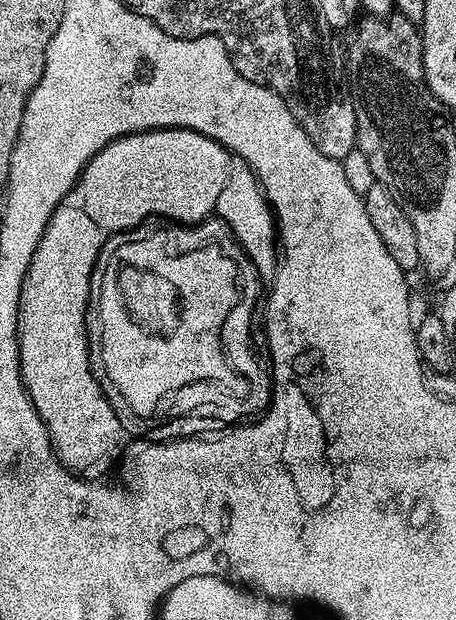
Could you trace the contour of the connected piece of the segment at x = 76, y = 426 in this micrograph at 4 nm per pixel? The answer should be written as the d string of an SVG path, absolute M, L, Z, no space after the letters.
M157 129L121 135L93 156L76 179L76 184L54 209L22 281L18 309L18 349L24 388L28 391L34 409L40 414L40 420L46 425L52 448L56 450L65 469L84 467L84 464L92 463L93 459L115 452L115 442L122 434L120 419L100 388L101 380L92 376L94 363L88 360L90 336L88 324L84 321L91 273L104 243L116 232L137 226L136 211L128 207L135 199L161 198L161 209L173 215L177 224L195 225L204 222L215 212L218 197L230 176L232 160L233 156L224 150L222 144L197 131Z

